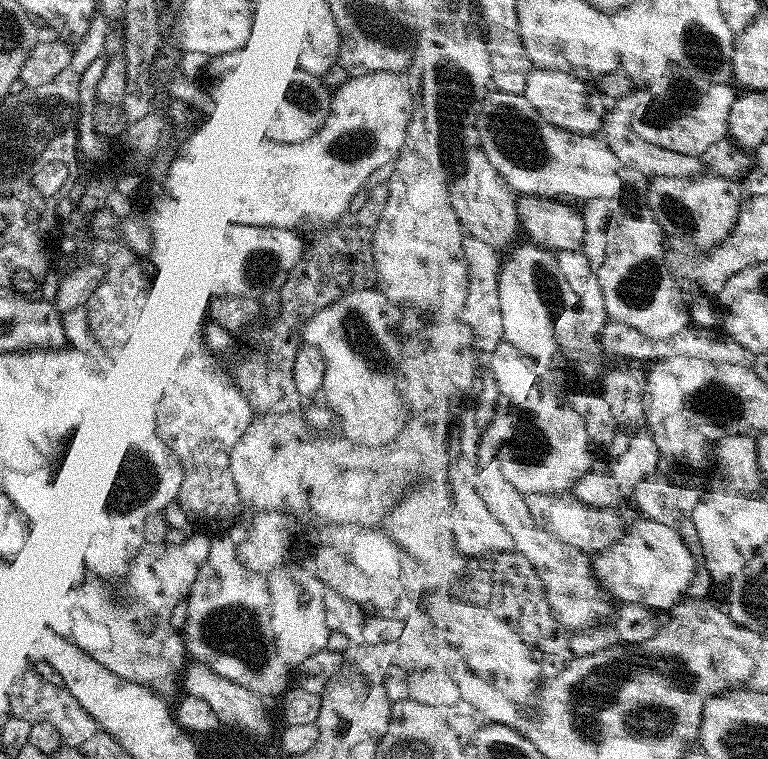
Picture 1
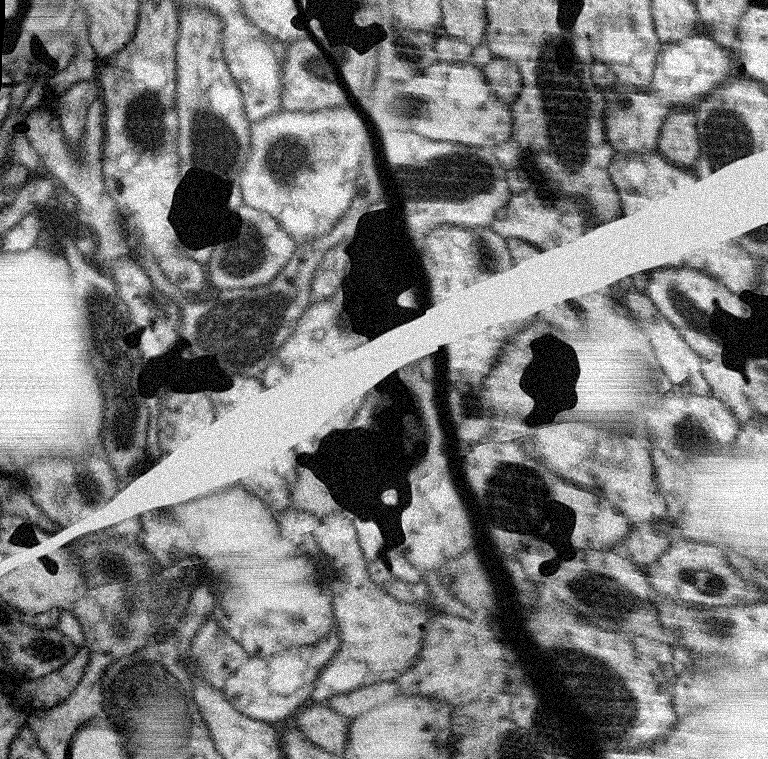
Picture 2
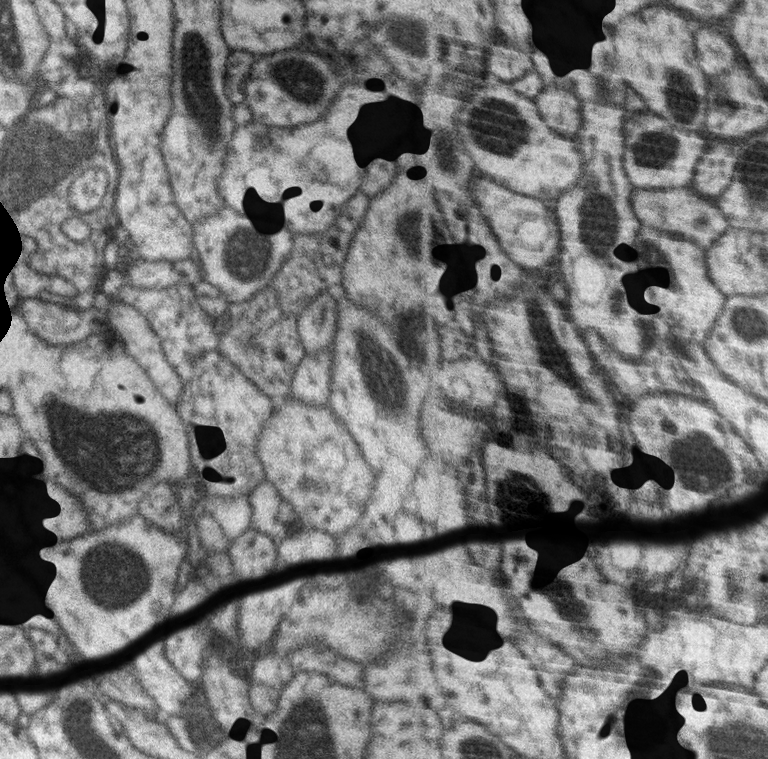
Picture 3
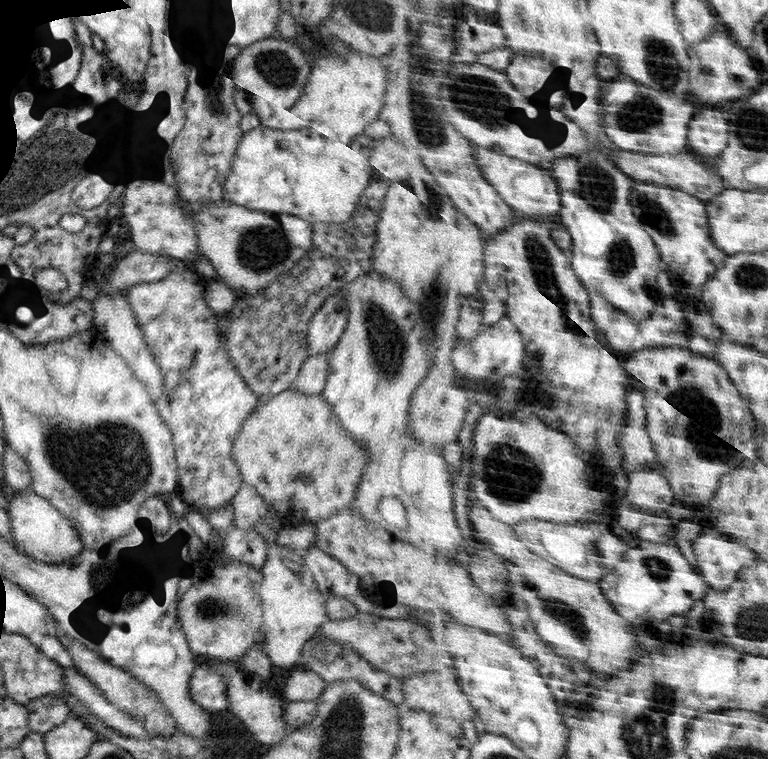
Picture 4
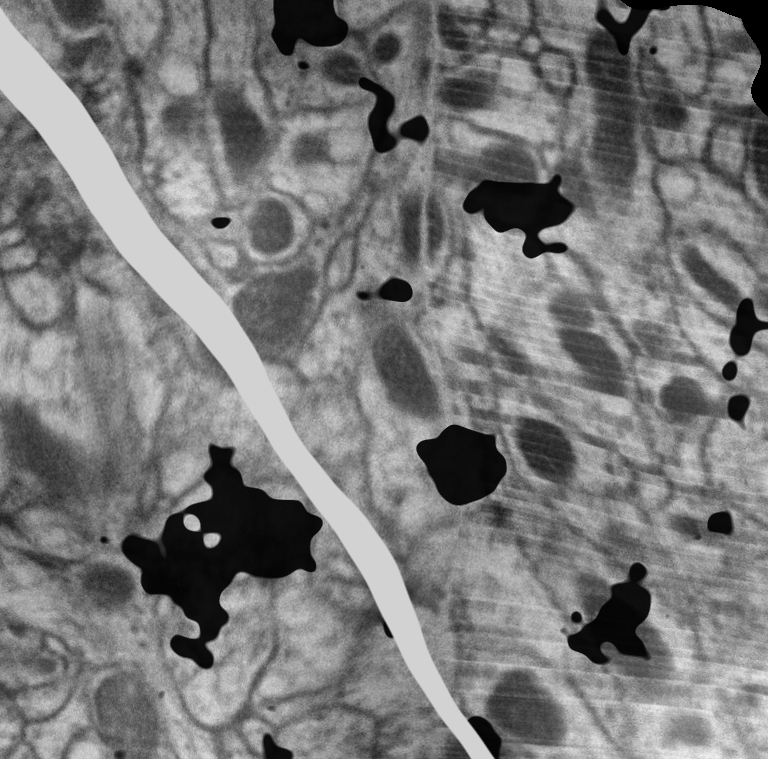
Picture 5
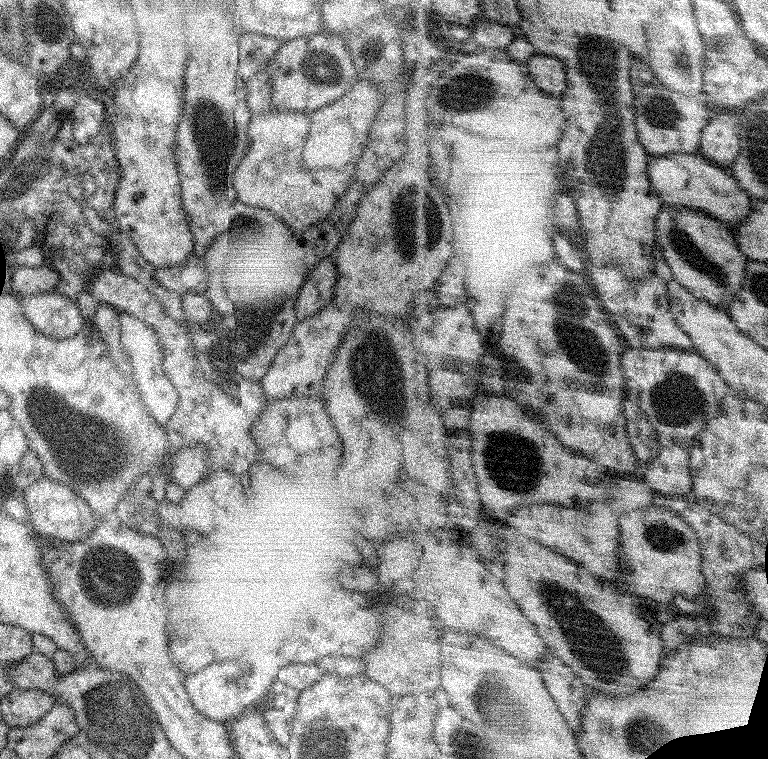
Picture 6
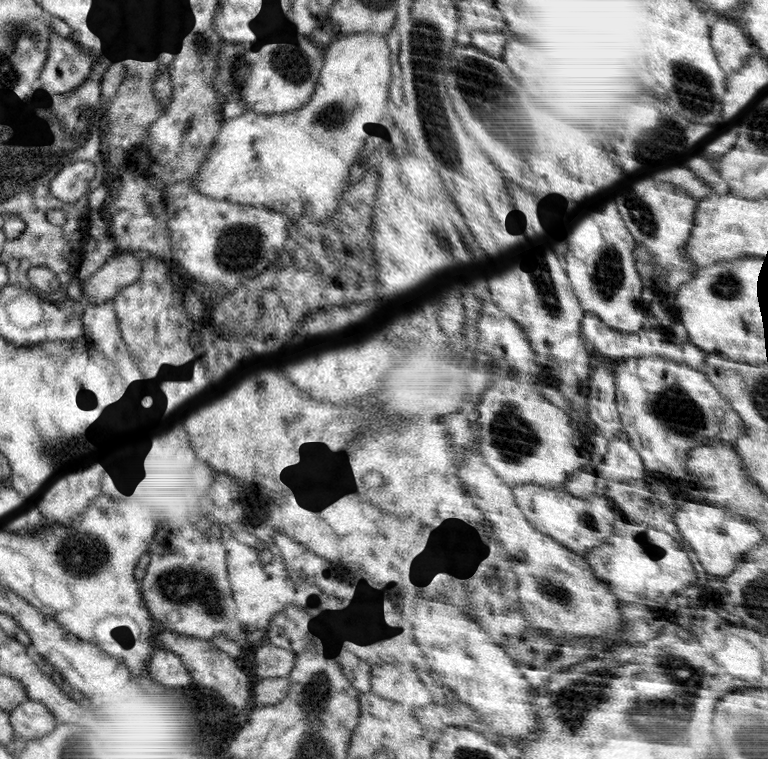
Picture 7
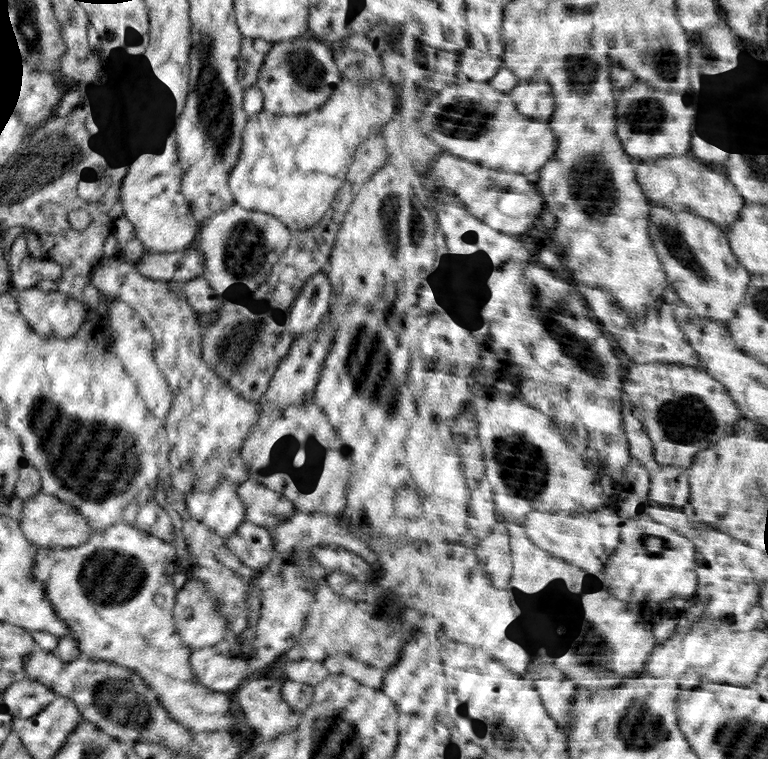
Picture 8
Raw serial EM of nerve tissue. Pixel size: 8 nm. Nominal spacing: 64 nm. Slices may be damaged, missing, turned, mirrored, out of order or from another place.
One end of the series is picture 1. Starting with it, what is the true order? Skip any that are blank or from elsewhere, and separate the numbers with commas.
1, 7, 4, 3, 8, 6, 5, 2

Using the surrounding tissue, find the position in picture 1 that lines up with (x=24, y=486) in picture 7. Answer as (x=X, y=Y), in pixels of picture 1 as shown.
(x=4, y=476)

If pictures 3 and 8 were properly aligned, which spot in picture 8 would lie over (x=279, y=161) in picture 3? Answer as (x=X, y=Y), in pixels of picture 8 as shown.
(x=279, y=149)

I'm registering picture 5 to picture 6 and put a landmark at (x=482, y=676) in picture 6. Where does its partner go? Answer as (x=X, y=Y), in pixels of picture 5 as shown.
(x=503, y=678)

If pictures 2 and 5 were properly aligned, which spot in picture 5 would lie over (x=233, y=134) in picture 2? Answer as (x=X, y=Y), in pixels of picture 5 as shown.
(x=264, y=131)

